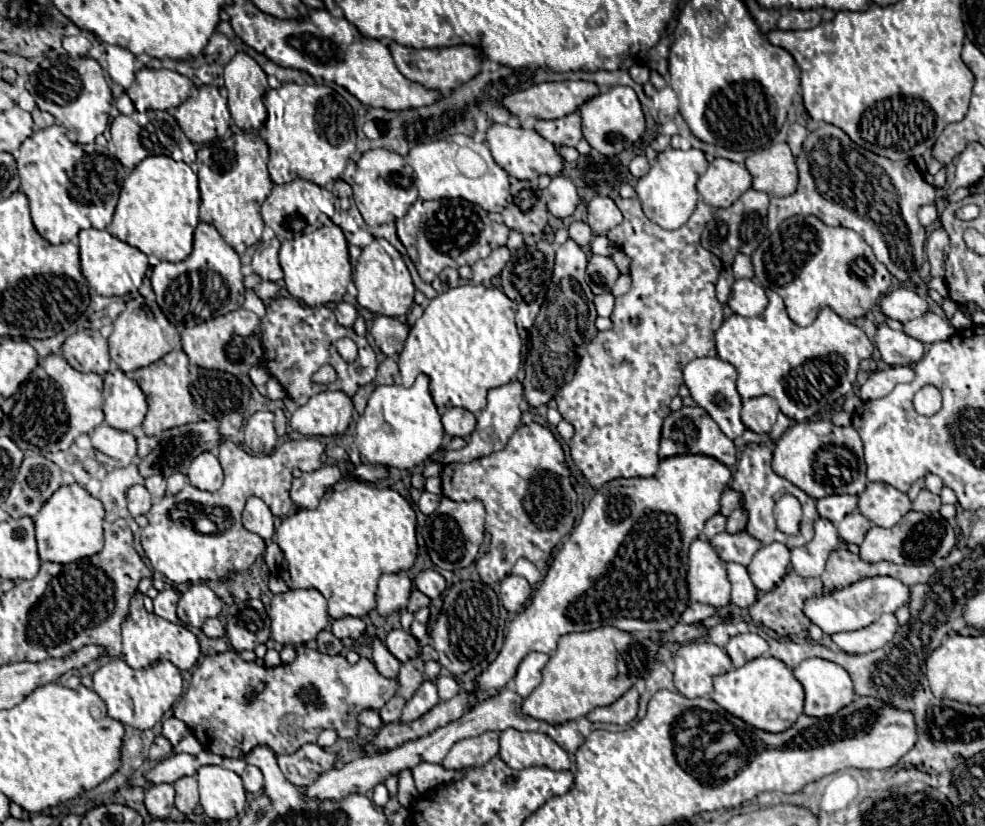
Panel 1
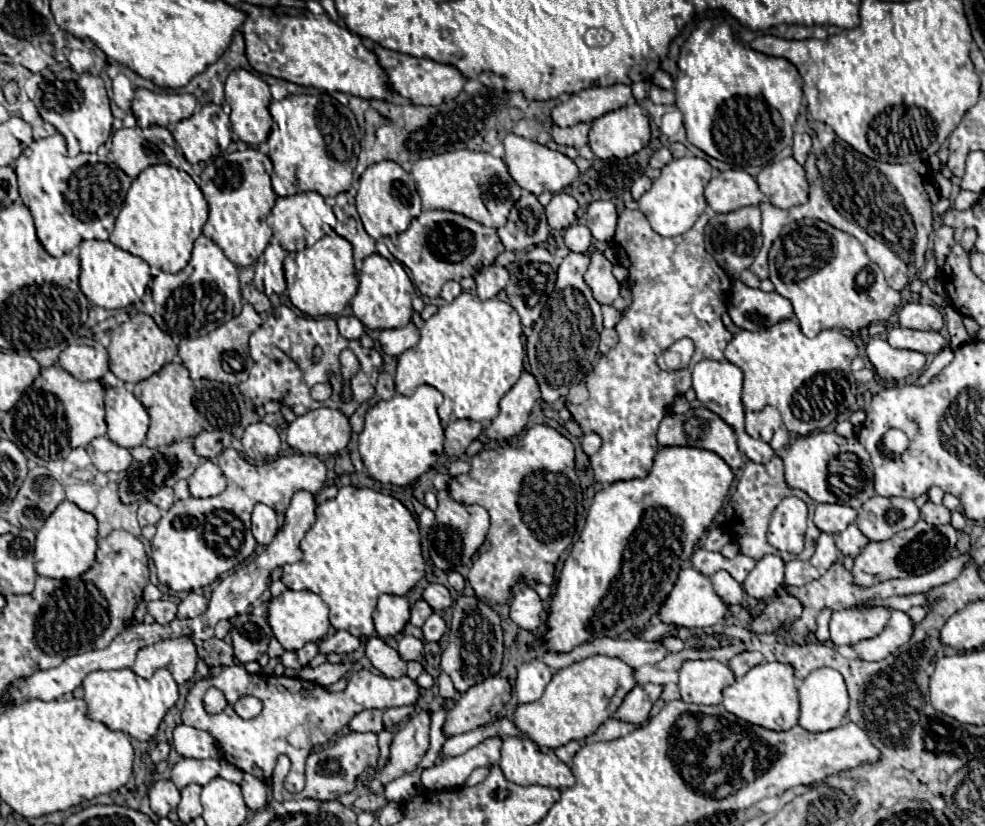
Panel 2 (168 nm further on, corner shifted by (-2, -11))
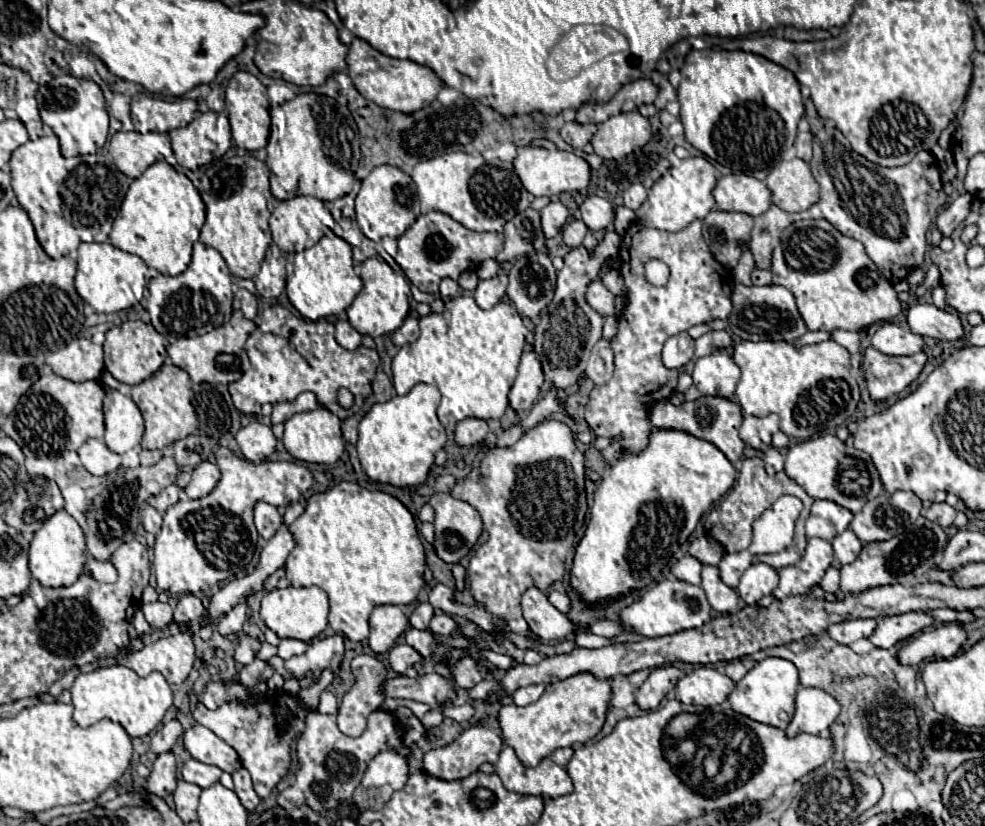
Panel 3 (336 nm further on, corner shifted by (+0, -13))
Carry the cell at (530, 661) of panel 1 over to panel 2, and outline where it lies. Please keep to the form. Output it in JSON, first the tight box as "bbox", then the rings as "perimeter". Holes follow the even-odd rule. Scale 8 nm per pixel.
{"bbox":[514,658,552,704],"perimeter":[[[534,658],[526,664],[522,664],[518,668],[516,686],[514,686],[518,702],[520,704],[536,702],[544,694],[544,688],[550,682],[550,678],[552,678],[552,672],[540,658]]]}

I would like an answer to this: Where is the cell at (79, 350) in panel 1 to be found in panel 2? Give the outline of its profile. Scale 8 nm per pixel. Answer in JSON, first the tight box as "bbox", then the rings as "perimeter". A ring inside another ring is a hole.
{"bbox":[58,344,108,380],"perimeter":[[[70,344],[64,352],[60,352],[58,364],[76,380],[102,380],[102,376],[108,372],[108,352],[102,344]]]}

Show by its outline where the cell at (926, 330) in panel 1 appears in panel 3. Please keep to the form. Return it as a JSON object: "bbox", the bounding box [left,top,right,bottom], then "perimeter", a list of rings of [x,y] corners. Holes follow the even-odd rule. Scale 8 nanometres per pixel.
{"bbox":[872,324,924,356],"perimeter":[[[882,324],[874,334],[872,334],[872,346],[890,356],[912,356],[920,350],[924,350],[924,340],[922,336],[900,328],[896,324]]]}

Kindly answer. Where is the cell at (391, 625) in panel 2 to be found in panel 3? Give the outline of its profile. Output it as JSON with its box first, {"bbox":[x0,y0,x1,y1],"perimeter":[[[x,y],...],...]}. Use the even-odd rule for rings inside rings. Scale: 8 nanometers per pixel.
{"bbox":[370,606,408,652],"perimeter":[[[376,606],[370,614],[370,650],[388,652],[408,628],[408,618],[398,606]]]}

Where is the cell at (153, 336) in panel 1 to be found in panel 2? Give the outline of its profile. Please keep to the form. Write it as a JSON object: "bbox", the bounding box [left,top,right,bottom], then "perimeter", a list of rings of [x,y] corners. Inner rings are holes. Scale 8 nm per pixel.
{"bbox":[108,314,178,384],"perimeter":[[[136,314],[128,322],[120,324],[112,332],[112,342],[108,346],[108,354],[110,354],[110,370],[114,372],[114,376],[118,376],[124,382],[136,384],[140,380],[150,378],[164,364],[172,362],[174,356],[178,354],[178,348],[172,342],[172,338],[156,326],[156,322],[152,320],[152,316],[148,316],[148,314]]]}

